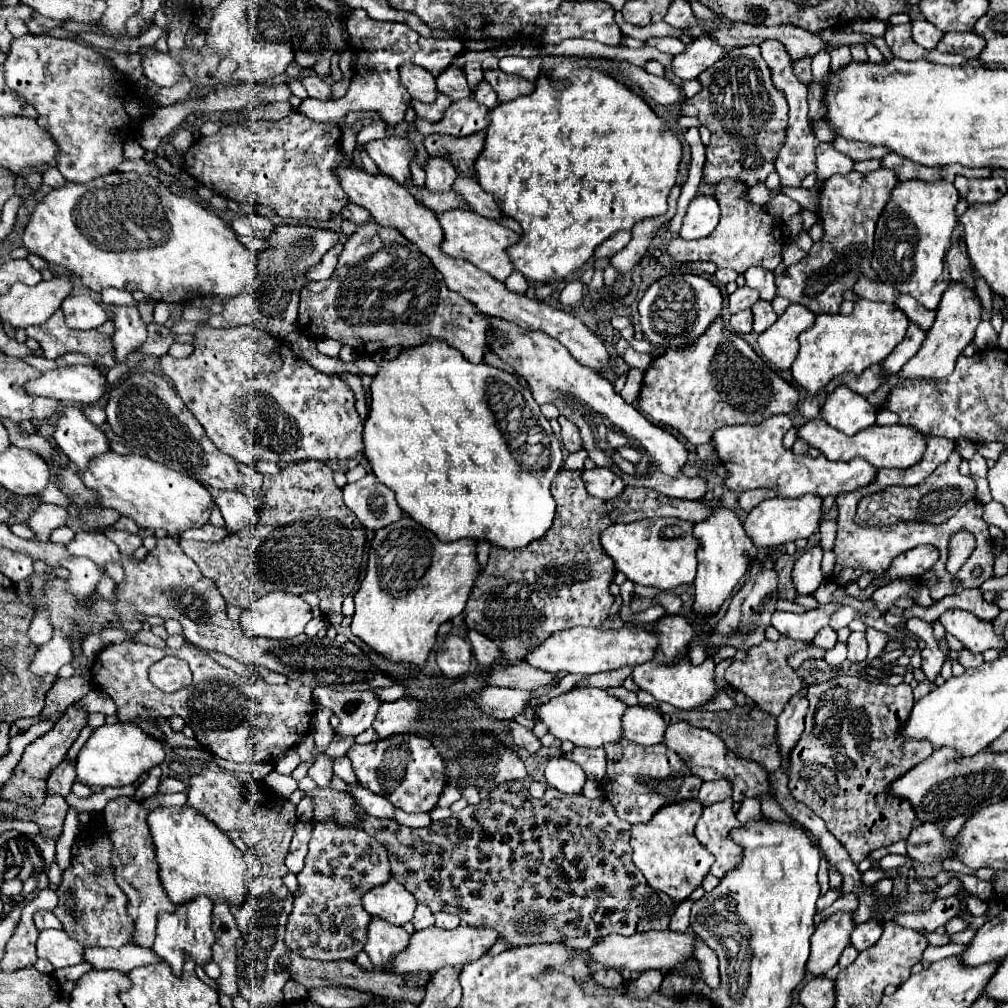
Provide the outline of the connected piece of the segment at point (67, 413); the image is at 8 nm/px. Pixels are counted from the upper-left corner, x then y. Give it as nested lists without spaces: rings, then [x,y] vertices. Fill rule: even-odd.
[[[67,406],[57,418],[55,434],[57,446],[67,454],[67,458],[79,466],[87,468],[89,460],[109,450],[109,440],[99,426],[87,420],[83,410],[77,406]]]

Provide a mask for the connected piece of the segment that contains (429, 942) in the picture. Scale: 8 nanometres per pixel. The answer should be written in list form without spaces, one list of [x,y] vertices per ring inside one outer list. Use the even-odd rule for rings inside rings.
[[[459,926],[455,930],[441,930],[441,928],[425,928],[425,930],[417,930],[411,934],[409,944],[405,946],[405,950],[401,950],[399,954],[395,954],[389,960],[389,972],[391,974],[417,974],[417,972],[437,972],[445,966],[465,966],[467,962],[473,962],[477,958],[481,958],[497,940],[497,932],[495,930],[477,930],[477,928],[469,928],[469,926]]]

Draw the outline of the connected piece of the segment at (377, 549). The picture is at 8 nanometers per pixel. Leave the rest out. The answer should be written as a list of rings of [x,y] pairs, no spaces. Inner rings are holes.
[[[403,514],[403,518],[399,518],[397,522],[391,522],[389,526],[375,530],[373,534],[367,572],[361,582],[361,588],[355,594],[351,632],[391,662],[411,662],[421,668],[435,644],[437,628],[463,612],[465,602],[469,598],[469,590],[479,578],[479,574],[481,566],[477,560],[475,540],[463,538],[455,542],[441,542],[431,530],[425,530],[413,518]]]

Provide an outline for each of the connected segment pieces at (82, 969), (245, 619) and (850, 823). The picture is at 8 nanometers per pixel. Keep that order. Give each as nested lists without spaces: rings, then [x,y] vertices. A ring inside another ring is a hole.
[[[81,962],[77,966],[69,966],[69,968],[61,968],[61,970],[55,970],[53,976],[59,980],[59,982],[65,982],[65,980],[79,980],[91,966],[87,962]]]
[[[269,592],[257,602],[253,602],[249,608],[241,614],[241,626],[251,638],[273,638],[273,640],[287,640],[303,632],[305,624],[311,620],[311,606],[303,602],[299,596],[287,594],[287,592]]]
[[[837,676],[827,682],[811,684],[807,688],[807,698],[811,706],[805,716],[805,730],[789,754],[789,790],[795,800],[807,804],[819,818],[825,820],[827,830],[833,832],[833,836],[847,848],[853,862],[859,864],[871,850],[887,848],[909,836],[915,812],[907,800],[889,796],[887,788],[915,764],[931,756],[933,746],[929,742],[911,742],[897,734],[915,702],[911,686],[905,682],[887,686],[867,682],[859,676]]]

